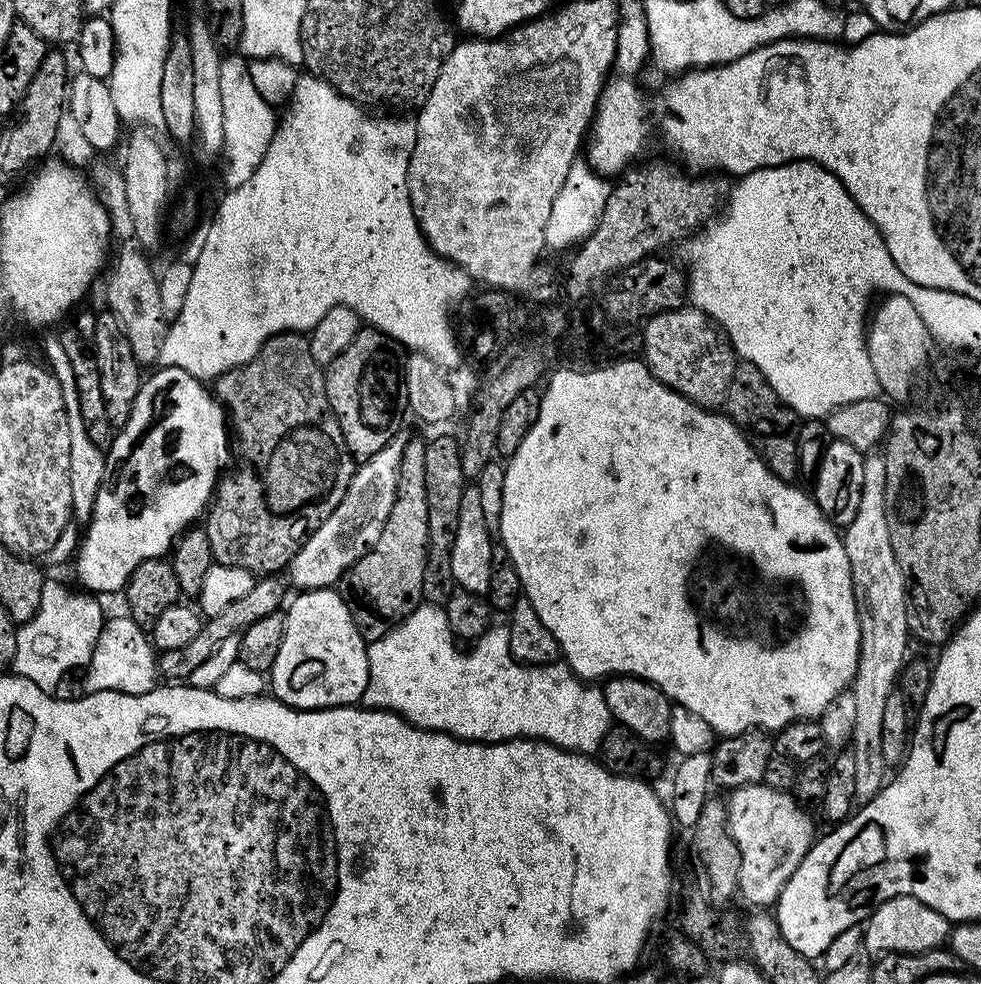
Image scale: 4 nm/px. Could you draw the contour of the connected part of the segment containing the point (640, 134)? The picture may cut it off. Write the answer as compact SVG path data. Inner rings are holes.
M624 76L611 80L603 85L594 105L590 131L586 136L587 164L592 171L605 178L615 177L623 173L633 162L639 161L636 159L643 154L644 143L648 140L648 112L644 109L644 100L640 97L635 82L627 80Z

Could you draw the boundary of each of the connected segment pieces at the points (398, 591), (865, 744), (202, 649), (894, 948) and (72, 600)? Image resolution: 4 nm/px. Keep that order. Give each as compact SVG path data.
M407 441L400 467L398 490L394 498L394 508L390 510L390 518L386 518L386 526L382 530L378 542L354 566L345 570L338 581L340 597L350 610L350 618L354 618L354 626L358 626L360 636L365 642L382 638L392 628L399 626L410 613L419 608L424 595L422 594L422 574L426 570L428 557L428 511L426 510L426 450L425 441Z
M865 455L862 466L862 498L858 498L858 514L842 532L846 558L850 558L850 574L856 595L856 609L860 619L860 657L856 667L856 678L850 685L854 694L854 730L850 751L854 758L854 794L856 800L867 802L879 794L886 783L886 765L882 758L882 717L886 698L894 690L900 669L906 663L908 652L908 588L904 585L902 566L894 558L894 546L890 546L890 526L886 526L886 462L883 455Z
M276 574L261 575L256 585L246 594L246 598L237 598L234 602L227 604L219 614L207 617L201 623L198 634L194 634L194 639L186 642L186 646L174 646L174 650L161 651L156 661L157 673L168 682L187 682L190 674L194 674L196 667L201 662L206 662L206 658L210 658L214 650L218 650L222 641L231 636L239 636L244 629L258 622L258 618L266 618L266 614L277 611L281 607L279 604L285 603L285 581L283 579L280 581L280 579L281 577Z
M899 896L877 904L862 929L862 947L871 957L879 958L890 952L934 951L949 939L950 922L938 910L926 906L926 902L918 902L913 896Z
M52 578L45 579L38 614L34 614L34 618L30 618L16 629L16 653L11 667L15 675L34 682L34 686L38 686L46 693L53 691L62 674L83 669L91 662L91 654L94 652L95 643L102 631L106 619L103 606L96 601L99 599L95 595L80 592L71 592L66 585L59 584Z

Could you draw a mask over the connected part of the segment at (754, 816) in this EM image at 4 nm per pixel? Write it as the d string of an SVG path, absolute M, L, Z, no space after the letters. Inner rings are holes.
M763 782L745 788L733 788L727 797L728 829L742 854L739 895L754 906L772 906L790 882L794 870L806 858L817 839L816 824L805 805L791 791L780 792Z

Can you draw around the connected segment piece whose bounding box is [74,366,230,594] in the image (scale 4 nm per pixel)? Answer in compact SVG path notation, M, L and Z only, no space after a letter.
M163 366L157 367L156 370L157 372L149 380L147 377L141 383L140 389L138 390L138 398L134 398L134 410L130 410L130 418L124 424L123 428L119 429L113 435L112 444L106 450L104 480L101 483L101 488L98 490L97 502L93 508L92 519L86 524L86 531L79 541L79 549L74 557L76 576L85 584L83 587L92 594L101 594L100 592L119 593L124 585L127 584L130 574L134 574L134 570L139 564L147 560L158 560L167 557L170 549L180 539L180 535L187 532L189 528L193 527L205 515L212 494L216 491L217 483L222 473L229 467L228 436L230 440L230 420L226 415L225 405L216 399L205 381L186 374L186 370L165 368Z

